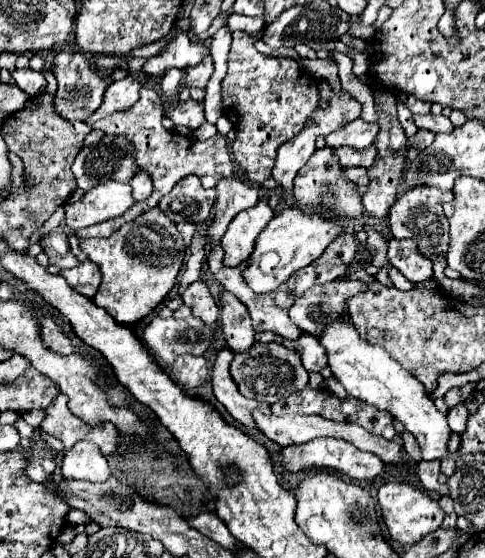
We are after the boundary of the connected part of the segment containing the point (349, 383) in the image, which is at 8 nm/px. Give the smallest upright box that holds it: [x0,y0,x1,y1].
[319,313,451,461]

